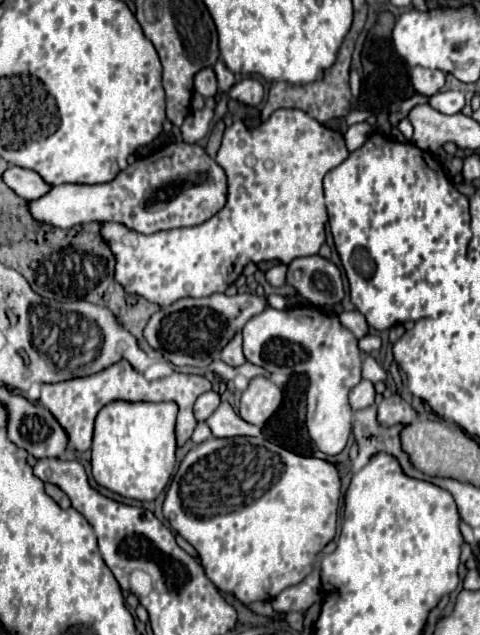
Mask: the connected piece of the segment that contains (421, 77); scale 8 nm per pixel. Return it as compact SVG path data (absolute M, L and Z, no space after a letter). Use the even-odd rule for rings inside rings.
M417 66L411 70L411 82L419 94L433 96L443 88L445 74L441 70L429 70L429 68Z

